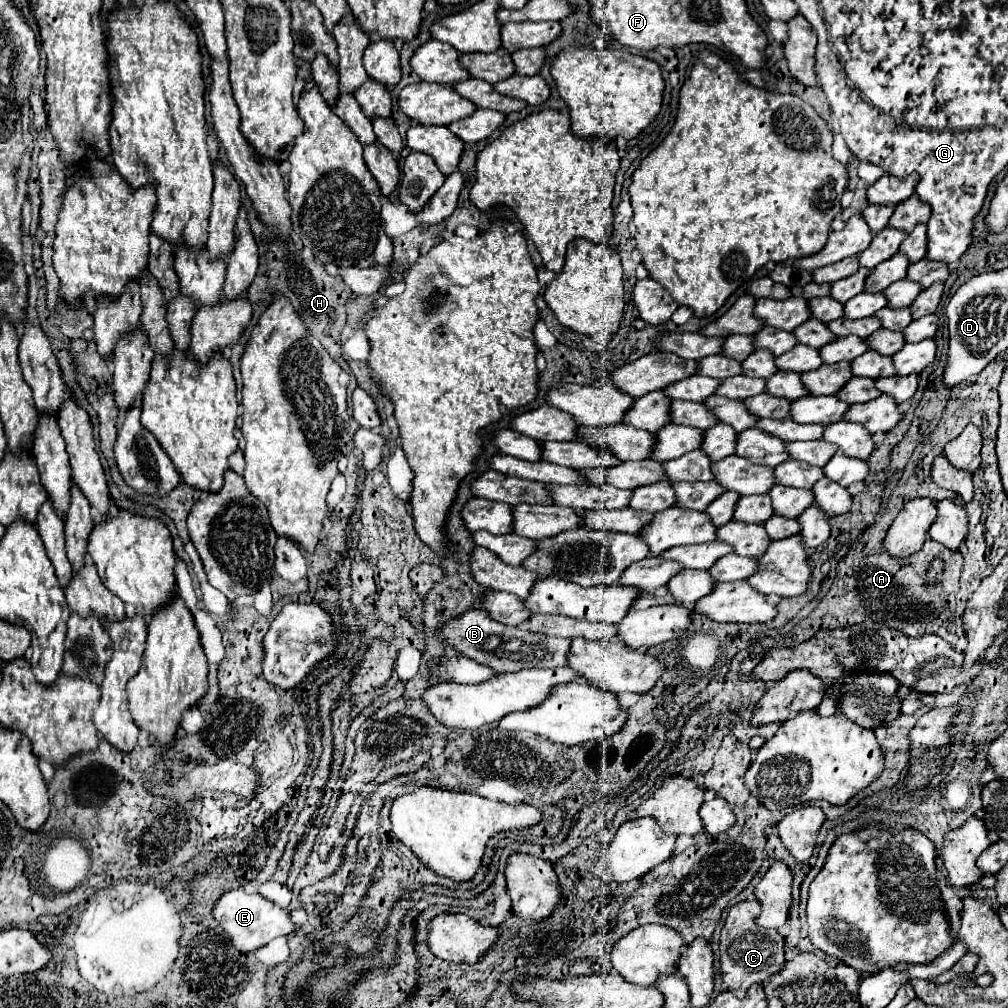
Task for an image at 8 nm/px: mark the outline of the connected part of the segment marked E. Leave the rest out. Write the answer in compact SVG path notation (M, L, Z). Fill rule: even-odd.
M233 889L233 891L225 893L217 901L213 917L227 931L229 937L241 939L241 945L237 945L237 947L245 947L245 951L255 951L259 947L267 945L275 937L287 937L287 935L295 933L295 923L291 921L287 909L277 907L275 903L261 897L259 893L245 893L243 889Z

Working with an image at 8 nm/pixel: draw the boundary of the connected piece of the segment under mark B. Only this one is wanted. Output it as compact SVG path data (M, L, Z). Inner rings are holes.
M467 611L461 617L449 621L439 631L439 639L451 643L457 653L475 659L481 665L489 665L497 673L513 673L521 669L547 669L547 667L567 667L571 639L549 637L541 633L533 633L525 627L505 627L489 617L487 611Z

